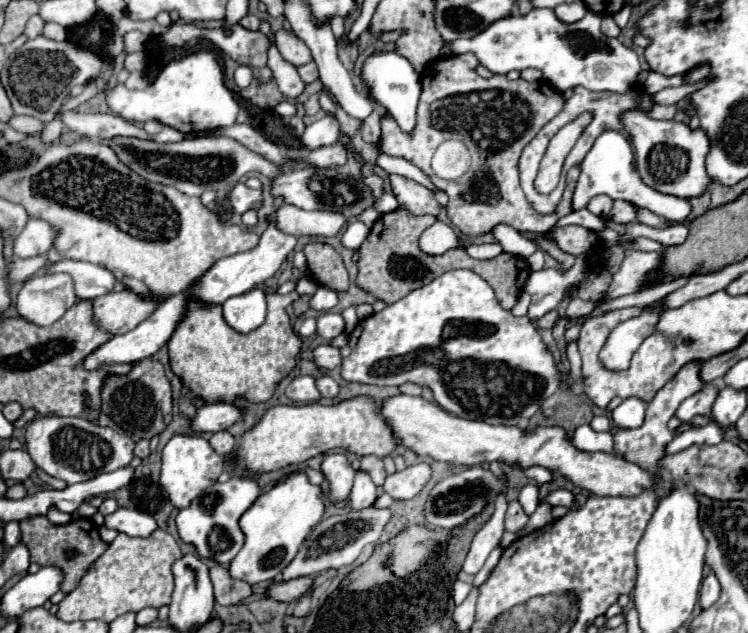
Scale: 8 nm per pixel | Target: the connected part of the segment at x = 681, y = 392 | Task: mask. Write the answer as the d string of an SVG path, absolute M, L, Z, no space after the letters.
M686 364L678 374L676 380L670 380L660 392L654 396L654 400L646 408L646 420L640 428L636 430L618 430L614 434L614 452L634 464L638 464L644 470L658 470L658 462L666 456L666 444L674 438L674 432L668 430L668 420L674 416L676 408L680 406L682 400L688 396L696 394L704 384L700 384L700 376L696 372L700 370L700 364Z

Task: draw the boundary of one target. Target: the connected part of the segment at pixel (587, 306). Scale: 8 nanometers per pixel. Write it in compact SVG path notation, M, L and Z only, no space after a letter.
M572 298L568 310L566 310L566 316L586 316L592 312L592 302L584 302L580 298Z

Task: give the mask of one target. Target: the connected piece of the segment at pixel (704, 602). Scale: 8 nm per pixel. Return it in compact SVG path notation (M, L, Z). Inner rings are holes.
M708 574L702 580L702 588L700 588L700 606L702 608L710 608L720 596L720 582L716 578L716 574Z

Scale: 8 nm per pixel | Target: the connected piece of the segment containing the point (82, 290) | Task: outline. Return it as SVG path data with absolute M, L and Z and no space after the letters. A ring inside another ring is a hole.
M62 260L56 264L48 264L46 272L68 272L76 280L76 294L80 298L98 298L114 290L118 284L116 276L104 266L80 260Z

